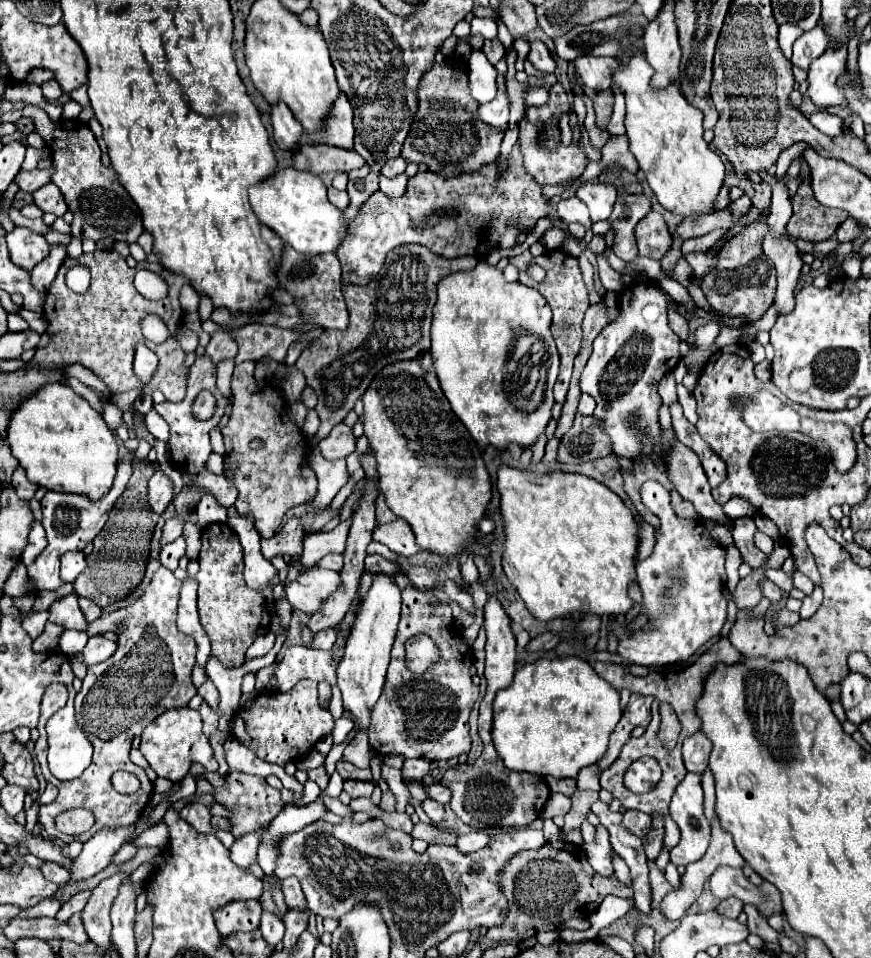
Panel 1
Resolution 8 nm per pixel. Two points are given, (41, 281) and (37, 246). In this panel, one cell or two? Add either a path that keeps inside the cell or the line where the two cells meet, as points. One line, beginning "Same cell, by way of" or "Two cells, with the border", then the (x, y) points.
Two cells, with the border (30, 272), (32, 271), (32, 269), (34, 269), (36, 265), (38, 265), (38, 263), (40, 263), (40, 261), (43, 261), (50, 254), (51, 246)

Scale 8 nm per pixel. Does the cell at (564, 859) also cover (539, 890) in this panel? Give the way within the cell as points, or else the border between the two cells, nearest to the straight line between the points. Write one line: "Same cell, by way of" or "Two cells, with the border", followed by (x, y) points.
Same cell, by way of (562, 878)

